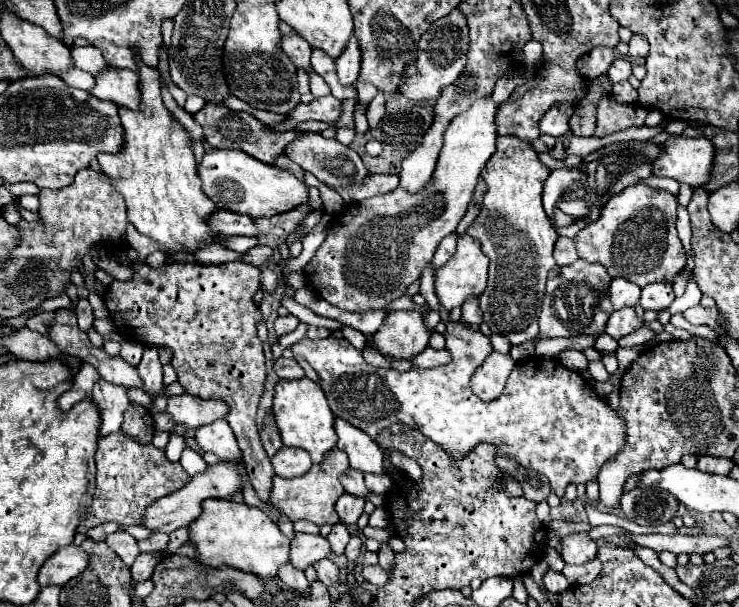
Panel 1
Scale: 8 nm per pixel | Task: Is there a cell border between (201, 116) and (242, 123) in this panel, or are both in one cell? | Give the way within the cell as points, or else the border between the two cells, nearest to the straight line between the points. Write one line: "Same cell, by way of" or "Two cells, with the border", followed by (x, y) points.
Same cell, by way of (204, 122)

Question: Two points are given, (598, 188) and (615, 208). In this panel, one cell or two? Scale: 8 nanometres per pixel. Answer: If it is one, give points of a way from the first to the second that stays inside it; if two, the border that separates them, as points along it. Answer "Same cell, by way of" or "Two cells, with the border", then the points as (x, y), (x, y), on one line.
Two cells, with the border (573, 239), (576, 238), (576, 235), (588, 223), (598, 220), (604, 205), (614, 195), (619, 195), (626, 187), (631, 187), (638, 183)

